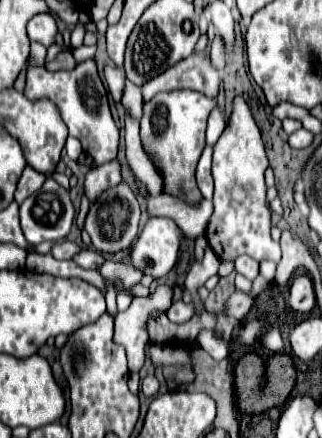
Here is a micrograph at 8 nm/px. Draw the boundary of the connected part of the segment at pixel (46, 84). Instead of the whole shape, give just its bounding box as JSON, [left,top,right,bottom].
[23,59,119,165]

